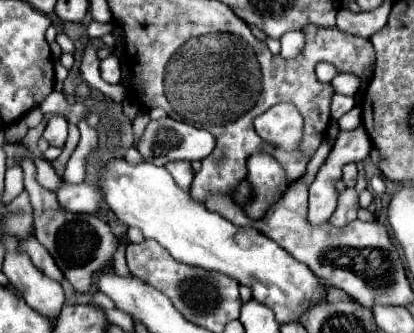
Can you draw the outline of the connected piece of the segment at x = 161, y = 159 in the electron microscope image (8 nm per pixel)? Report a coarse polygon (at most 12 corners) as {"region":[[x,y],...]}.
{"region":[[172,117],[148,123],[138,151],[154,165],[208,157],[210,131]]}

